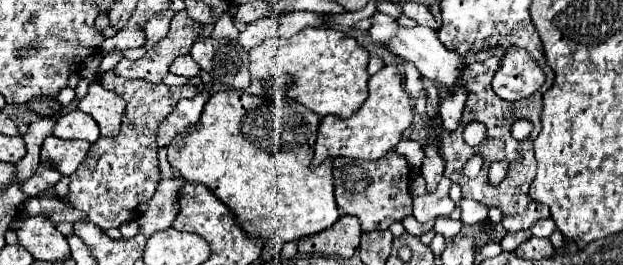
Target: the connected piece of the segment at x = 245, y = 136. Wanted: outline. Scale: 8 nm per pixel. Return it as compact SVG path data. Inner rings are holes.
M227 89L209 97L199 123L189 127L187 133L179 135L169 145L167 157L171 167L177 169L185 181L205 185L221 203L225 203L235 215L237 225L249 237L261 237L267 245L283 245L329 229L339 219L333 197L332 163L328 159L319 167L313 167L311 163L319 121L319 115L289 97L265 99L247 91Z

